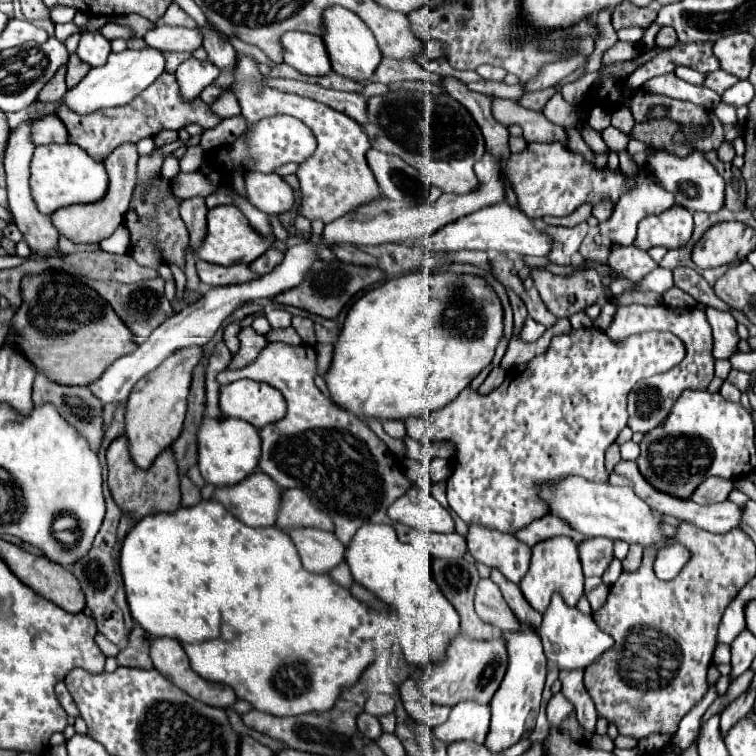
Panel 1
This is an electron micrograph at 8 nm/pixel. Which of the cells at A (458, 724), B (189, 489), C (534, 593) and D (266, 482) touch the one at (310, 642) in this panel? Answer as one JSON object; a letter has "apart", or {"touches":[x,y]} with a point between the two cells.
{"A":"apart","B":{"touches":[191,505]},"C":"apart","D":{"touches":[237,516]}}

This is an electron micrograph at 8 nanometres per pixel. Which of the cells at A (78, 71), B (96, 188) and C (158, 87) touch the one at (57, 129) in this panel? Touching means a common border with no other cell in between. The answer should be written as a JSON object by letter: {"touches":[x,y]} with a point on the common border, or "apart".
{"A":"apart","B":{"touches":[51,143]},"C":{"touches":[64,125]}}

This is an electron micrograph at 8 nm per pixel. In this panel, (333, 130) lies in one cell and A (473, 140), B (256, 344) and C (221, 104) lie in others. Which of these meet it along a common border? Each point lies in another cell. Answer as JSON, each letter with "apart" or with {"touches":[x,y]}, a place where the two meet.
{"A":{"touches":[367,135]},"B":"apart","C":{"touches":[236,99]}}

